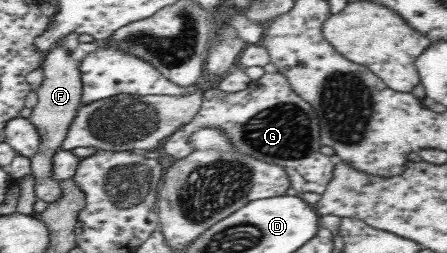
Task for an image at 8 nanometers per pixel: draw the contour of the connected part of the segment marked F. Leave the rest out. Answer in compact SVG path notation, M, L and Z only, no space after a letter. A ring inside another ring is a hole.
M55 45L48 52L44 53L41 59L43 80L36 90L38 103L32 109L29 117L34 127L40 132L40 149L31 157L31 176L36 180L36 196L38 196L38 199L43 199L47 202L58 199L62 194L59 183L51 180L51 159L56 153L57 147L64 141L68 128L81 107L81 61L74 59L72 54L64 45Z

